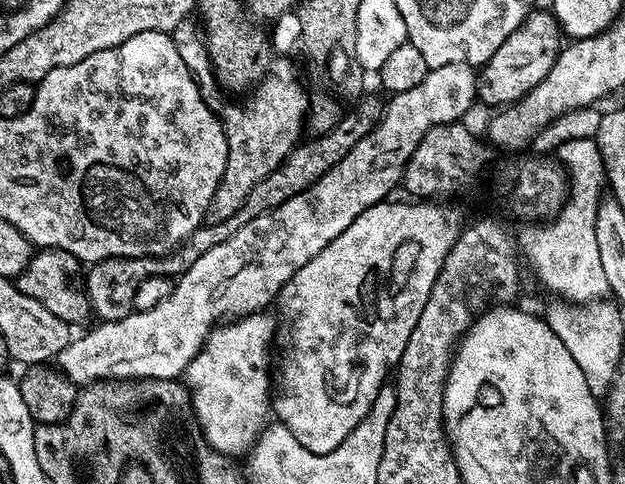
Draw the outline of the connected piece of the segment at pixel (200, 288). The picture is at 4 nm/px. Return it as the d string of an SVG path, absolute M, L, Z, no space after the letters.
M467 62L462 64L446 64L445 66L433 66L428 71L428 75L422 80L422 84L418 84L414 88L410 88L401 94L393 94L387 100L384 106L384 114L380 118L379 124L366 137L358 140L358 144L354 144L354 148L350 148L350 152L346 152L346 156L338 164L334 164L334 168L330 168L330 172L326 172L322 177L314 183L309 190L298 192L298 196L290 196L290 200L286 200L282 204L278 204L278 208L274 208L270 212L266 212L262 216L254 216L254 220L250 220L250 224L238 228L238 232L234 232L234 236L230 236L230 240L224 240L222 244L216 244L214 248L210 248L210 252L204 252L190 266L185 274L179 275L175 279L174 287L170 297L162 300L162 304L158 304L149 310L138 310L126 315L122 320L117 322L100 322L96 324L93 330L85 332L81 338L73 337L69 341L68 346L62 351L58 357L59 373L66 375L70 381L77 384L91 384L94 382L107 382L109 380L139 380L141 378L174 378L179 379L184 373L184 369L190 364L190 360L194 360L194 356L204 346L208 335L212 333L214 327L221 320L235 320L243 318L246 314L258 314L269 309L268 305L275 303L280 296L280 289L294 276L294 272L298 272L298 268L302 268L302 264L310 264L310 260L314 260L314 256L318 256L318 252L322 252L322 248L326 248L338 236L342 236L342 232L346 232L346 228L350 228L350 224L354 224L354 220L362 212L366 212L366 208L370 208L374 204L385 201L389 197L388 194L395 186L401 185L404 176L404 166L410 160L410 156L414 152L414 148L418 148L418 144L426 136L426 132L430 132L430 128L441 126L447 122L461 121L465 116L464 113L472 106L472 101L475 103L478 98L478 74L473 67Z

